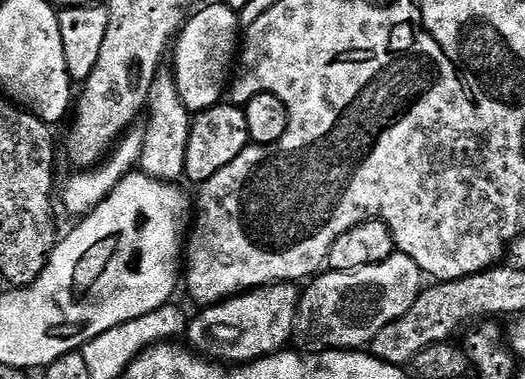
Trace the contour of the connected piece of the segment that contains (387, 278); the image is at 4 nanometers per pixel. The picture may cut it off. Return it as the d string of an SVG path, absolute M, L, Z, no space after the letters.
M396 250L385 262L352 272L324 271L306 285L299 297L293 340L303 350L359 350L389 322L401 318L425 287L425 273L404 252Z

